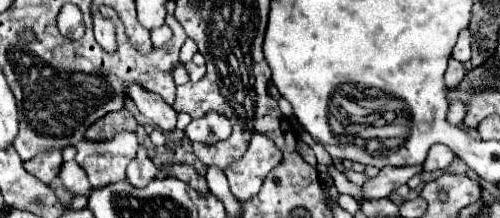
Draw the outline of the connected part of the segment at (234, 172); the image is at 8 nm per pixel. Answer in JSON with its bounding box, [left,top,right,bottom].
[226,133,280,201]

